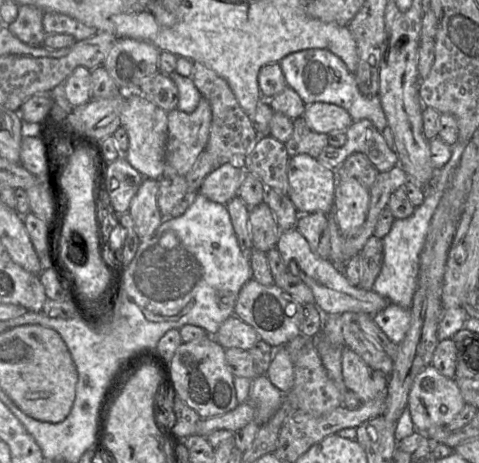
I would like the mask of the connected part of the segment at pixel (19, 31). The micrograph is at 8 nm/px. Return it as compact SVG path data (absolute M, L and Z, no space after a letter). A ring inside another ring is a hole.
M19 5L15 22L8 30L23 43L30 46L43 46L46 33L43 28L44 11L32 5Z

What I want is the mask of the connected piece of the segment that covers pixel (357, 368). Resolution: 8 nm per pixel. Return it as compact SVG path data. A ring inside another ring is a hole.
M348 347L342 352L342 375L346 388L356 393L362 403L387 392L389 376L372 369Z

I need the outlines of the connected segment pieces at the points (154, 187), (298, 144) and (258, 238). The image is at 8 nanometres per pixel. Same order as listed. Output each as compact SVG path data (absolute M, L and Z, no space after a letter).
M144 178L132 198L128 213L132 217L136 233L141 240L149 239L163 222L157 204L158 181Z
M303 116L293 120L293 128L291 138L285 143L290 157L307 154L317 158L322 150L329 145L328 135L312 130Z
M265 201L249 209L249 226L254 249L266 253L276 247L281 229Z

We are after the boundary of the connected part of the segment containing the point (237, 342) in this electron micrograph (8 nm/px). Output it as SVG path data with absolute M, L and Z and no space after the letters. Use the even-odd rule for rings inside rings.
M235 314L228 317L212 336L225 349L250 350L260 339L256 330Z

